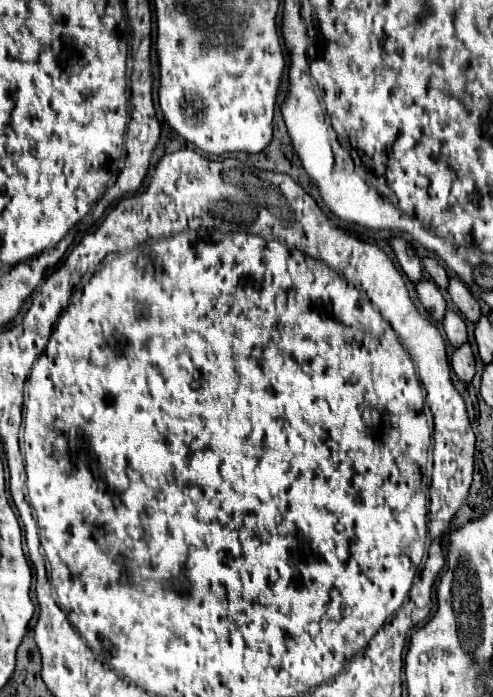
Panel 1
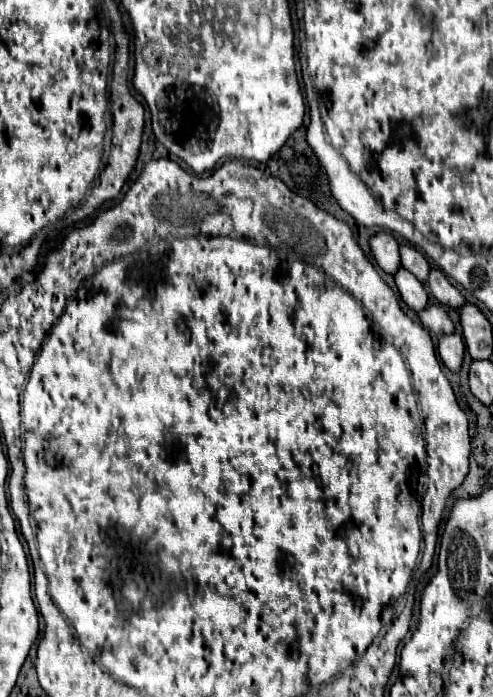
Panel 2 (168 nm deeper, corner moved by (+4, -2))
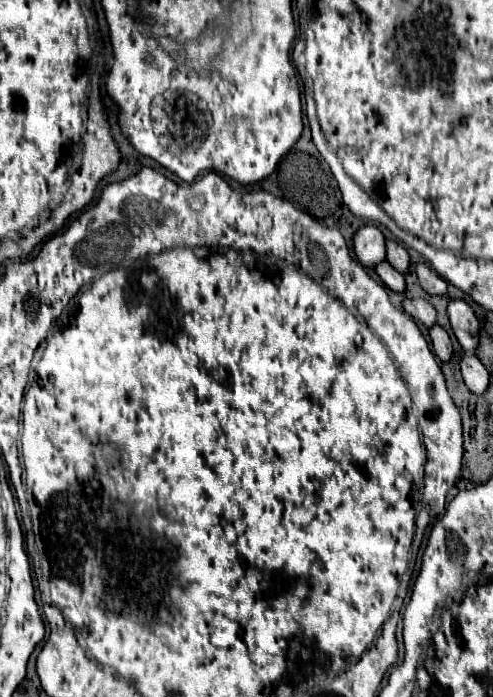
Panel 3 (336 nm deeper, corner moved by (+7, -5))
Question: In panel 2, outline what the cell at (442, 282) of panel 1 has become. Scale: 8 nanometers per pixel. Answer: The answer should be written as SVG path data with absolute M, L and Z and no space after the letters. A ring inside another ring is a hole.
M402 244L400 246L400 258L402 258L402 264L406 270L410 270L420 282L426 282L428 276L430 276L430 264L426 260L426 256L422 252L418 252L414 246L408 246L408 244Z

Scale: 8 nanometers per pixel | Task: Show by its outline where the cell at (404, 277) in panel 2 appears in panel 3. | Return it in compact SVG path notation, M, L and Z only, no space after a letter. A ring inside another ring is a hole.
M387 261L377 263L377 265L375 265L375 273L381 277L381 281L383 281L389 289L393 289L393 291L397 291L397 293L403 293L403 291L405 291L405 279L403 279L403 275L401 275L397 269L393 269Z

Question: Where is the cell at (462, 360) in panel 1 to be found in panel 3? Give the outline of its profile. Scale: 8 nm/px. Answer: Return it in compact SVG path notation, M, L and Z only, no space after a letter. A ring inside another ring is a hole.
M433 325L429 329L429 337L431 337L431 345L433 345L435 355L441 361L449 361L449 357L453 353L453 345L451 345L451 339L449 339L447 331L443 327L439 327L439 325Z

